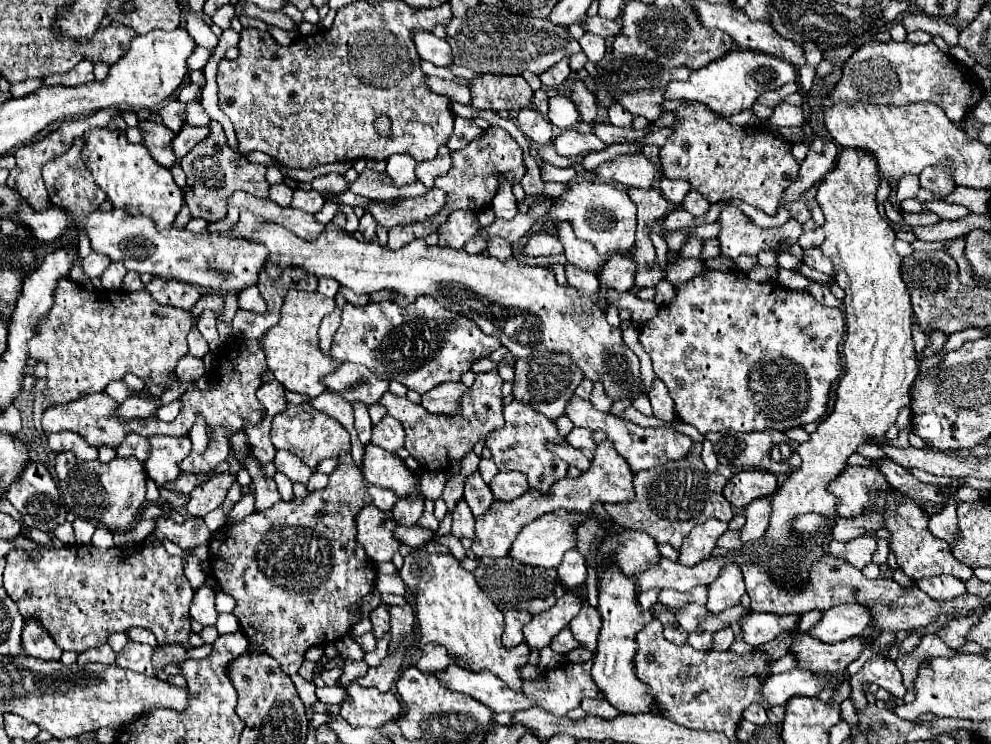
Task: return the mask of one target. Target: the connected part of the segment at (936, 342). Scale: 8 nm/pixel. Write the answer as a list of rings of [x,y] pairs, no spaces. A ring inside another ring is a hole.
[[[928,332],[928,336],[930,336],[930,340],[932,340],[932,344],[930,344],[930,346],[924,350],[924,354],[918,356],[918,358],[926,358],[926,356],[930,356],[930,354],[942,350],[942,346],[944,346],[944,342],[946,342],[946,334],[940,334],[940,332]]]

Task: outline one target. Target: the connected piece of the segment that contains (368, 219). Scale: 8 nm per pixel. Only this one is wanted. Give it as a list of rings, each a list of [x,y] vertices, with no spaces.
[[[366,212],[366,214],[360,218],[358,230],[364,234],[366,240],[374,240],[374,236],[376,236],[376,222],[374,222],[374,216],[372,216],[370,212]]]

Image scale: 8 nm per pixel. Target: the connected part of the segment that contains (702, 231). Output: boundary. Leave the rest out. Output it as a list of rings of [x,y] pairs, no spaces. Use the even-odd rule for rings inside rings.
[[[716,220],[716,222],[700,224],[698,228],[694,228],[694,230],[692,230],[692,236],[698,236],[698,238],[702,238],[702,240],[716,238],[716,236],[718,236],[718,220]]]

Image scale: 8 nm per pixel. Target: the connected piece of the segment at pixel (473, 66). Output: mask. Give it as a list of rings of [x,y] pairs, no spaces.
[[[484,2],[474,6],[474,10],[468,10],[462,18],[452,18],[446,26],[446,34],[454,62],[478,74],[514,76],[524,70],[542,74],[566,54],[580,52],[580,44],[576,40],[568,40],[566,28],[556,26],[546,18],[512,14],[510,10],[486,6]]]

